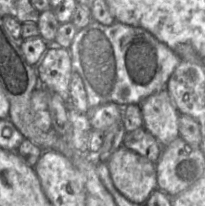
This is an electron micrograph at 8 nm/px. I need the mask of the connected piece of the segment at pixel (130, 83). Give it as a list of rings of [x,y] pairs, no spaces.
[[[91,21],[76,33],[68,50],[73,72],[78,73],[84,83],[90,111],[107,103],[115,103],[120,107],[140,105],[148,96],[165,89],[171,74],[181,62],[181,58],[170,47],[148,31],[119,22],[106,26]]]

